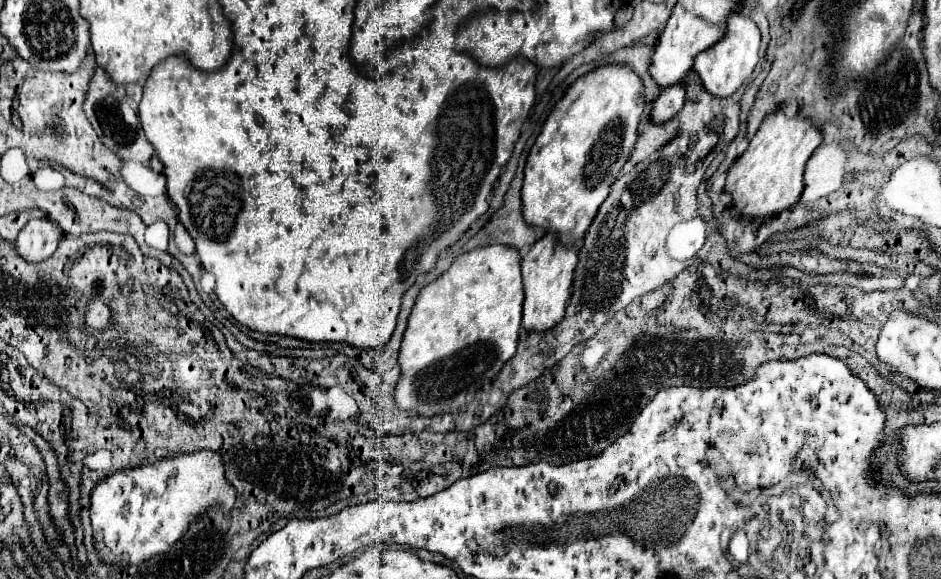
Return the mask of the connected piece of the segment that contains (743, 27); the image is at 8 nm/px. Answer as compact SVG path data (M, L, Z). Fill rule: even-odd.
M734 13L728 17L728 29L724 41L716 43L708 51L700 53L694 61L694 71L700 75L704 89L718 99L726 99L736 93L736 89L752 75L754 67L758 65L758 51L760 51L760 31L756 23L742 13Z

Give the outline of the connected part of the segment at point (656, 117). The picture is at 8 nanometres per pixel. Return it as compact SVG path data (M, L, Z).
M672 85L660 91L658 99L654 101L652 107L652 121L654 123L666 123L670 121L674 115L678 115L678 111L684 107L686 103L686 89L684 85Z

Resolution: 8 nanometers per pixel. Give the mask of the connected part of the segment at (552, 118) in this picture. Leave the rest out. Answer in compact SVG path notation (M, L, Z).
M604 65L576 79L548 115L528 155L522 185L524 219L556 233L564 245L582 239L636 145L642 111L644 85L628 65Z

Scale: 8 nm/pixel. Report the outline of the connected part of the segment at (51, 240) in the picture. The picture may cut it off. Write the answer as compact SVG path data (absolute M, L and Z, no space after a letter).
M32 219L20 231L16 239L16 249L26 261L38 263L48 259L56 251L60 239L62 239L62 231L56 221Z

